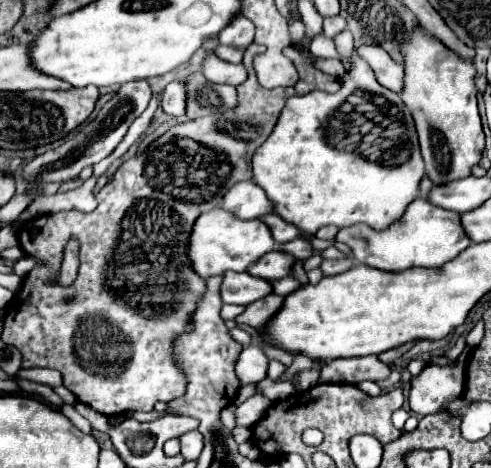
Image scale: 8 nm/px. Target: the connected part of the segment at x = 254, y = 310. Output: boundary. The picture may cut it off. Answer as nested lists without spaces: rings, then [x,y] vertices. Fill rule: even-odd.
[[[268,294],[266,298],[260,298],[260,300],[248,304],[246,312],[240,314],[236,318],[236,322],[238,324],[248,324],[248,326],[254,326],[254,328],[266,326],[270,322],[270,318],[282,308],[282,304],[284,304],[284,296]]]

